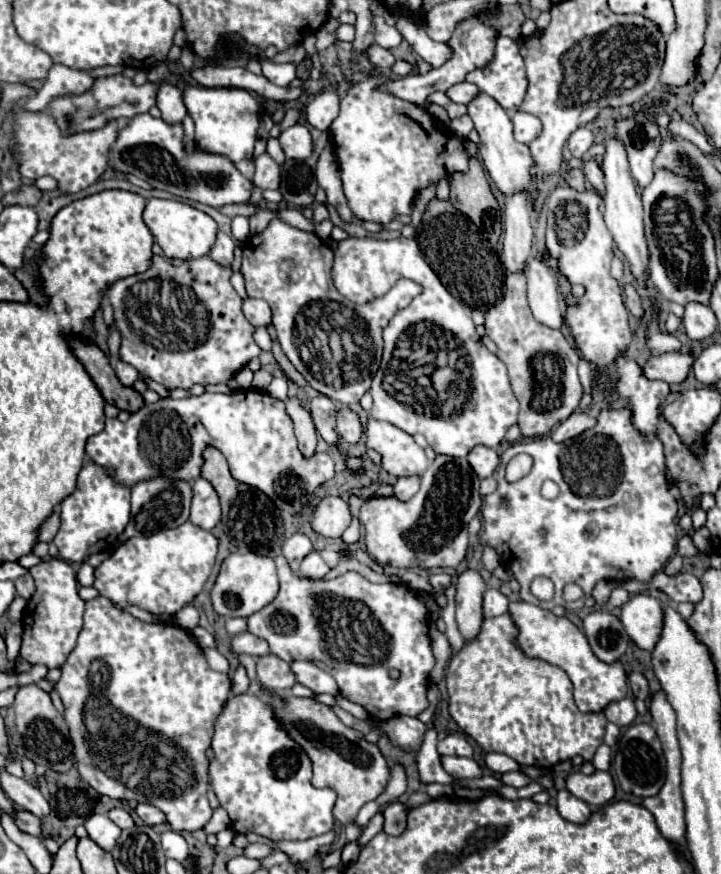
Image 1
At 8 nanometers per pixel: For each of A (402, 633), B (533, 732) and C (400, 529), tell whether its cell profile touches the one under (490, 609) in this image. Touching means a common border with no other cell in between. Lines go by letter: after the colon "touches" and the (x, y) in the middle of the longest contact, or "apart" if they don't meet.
A: apart
B: touches (496, 615)
C: apart

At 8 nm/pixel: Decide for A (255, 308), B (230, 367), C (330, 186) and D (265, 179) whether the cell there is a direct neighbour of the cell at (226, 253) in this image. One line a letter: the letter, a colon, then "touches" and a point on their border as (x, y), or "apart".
A: apart
B: touches (217, 262)
C: apart
D: apart

